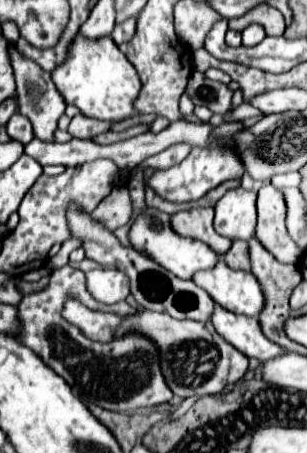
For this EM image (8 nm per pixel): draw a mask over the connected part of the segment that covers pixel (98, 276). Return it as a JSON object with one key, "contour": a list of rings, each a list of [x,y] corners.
{"contour":[[[97,268],[85,274],[89,294],[103,304],[115,304],[129,296],[129,278],[115,268]]]}

